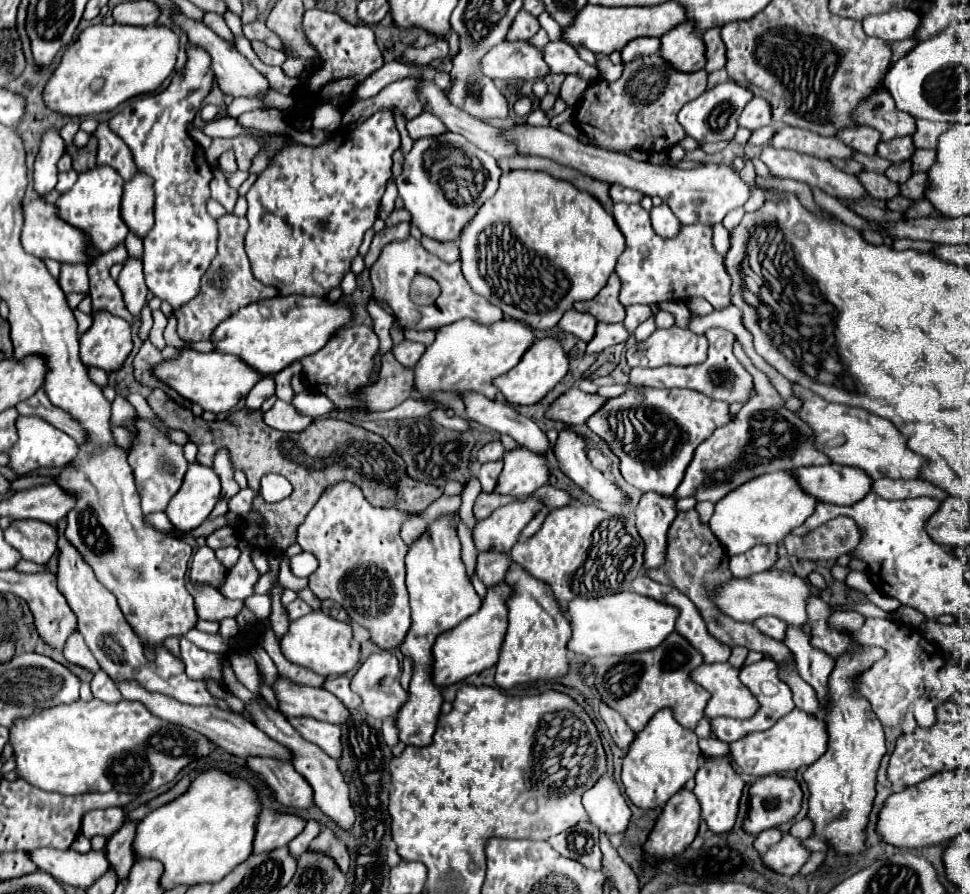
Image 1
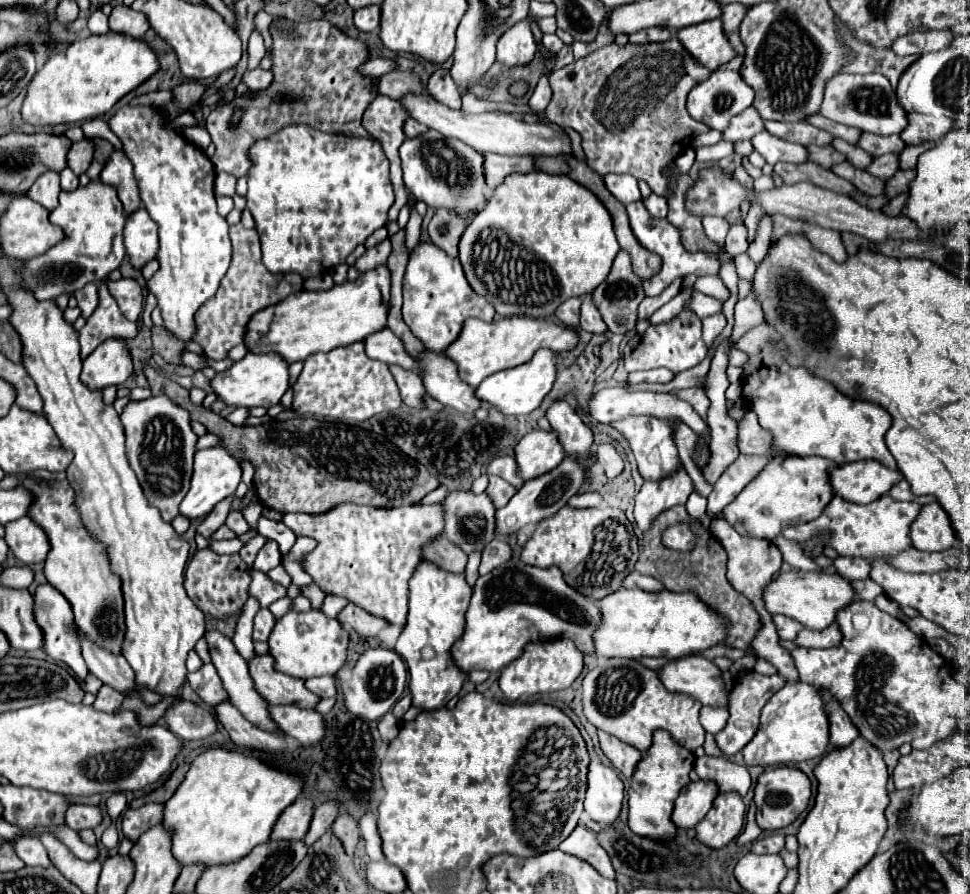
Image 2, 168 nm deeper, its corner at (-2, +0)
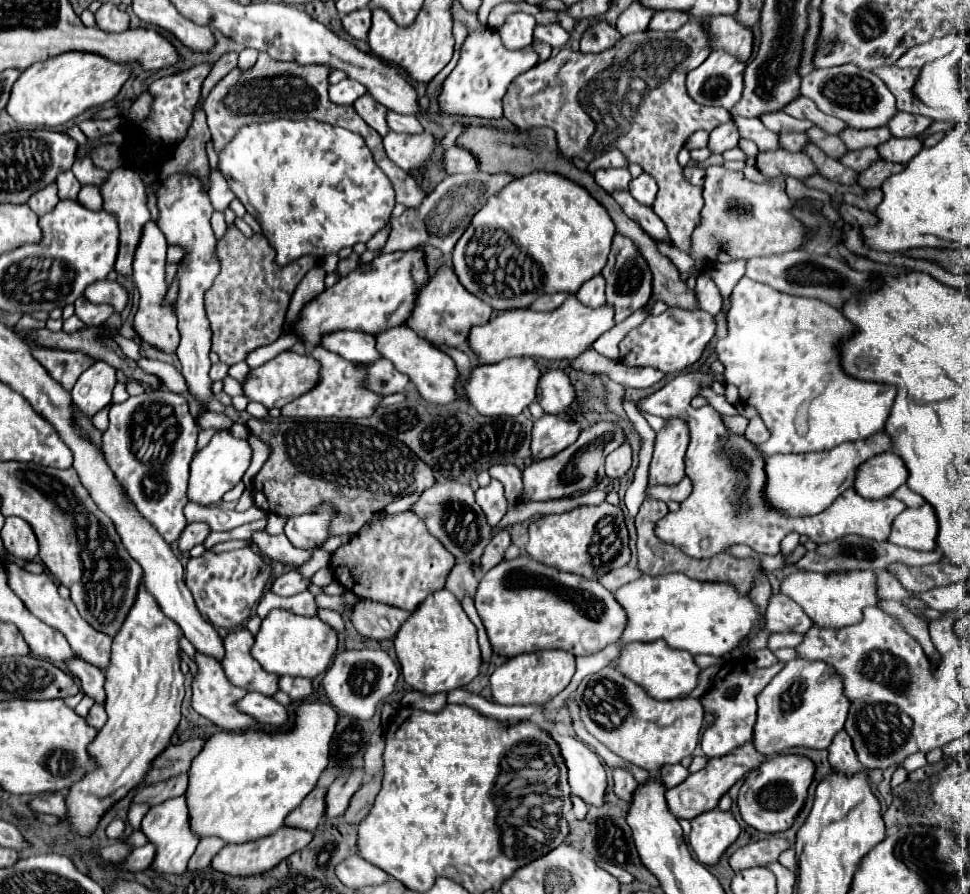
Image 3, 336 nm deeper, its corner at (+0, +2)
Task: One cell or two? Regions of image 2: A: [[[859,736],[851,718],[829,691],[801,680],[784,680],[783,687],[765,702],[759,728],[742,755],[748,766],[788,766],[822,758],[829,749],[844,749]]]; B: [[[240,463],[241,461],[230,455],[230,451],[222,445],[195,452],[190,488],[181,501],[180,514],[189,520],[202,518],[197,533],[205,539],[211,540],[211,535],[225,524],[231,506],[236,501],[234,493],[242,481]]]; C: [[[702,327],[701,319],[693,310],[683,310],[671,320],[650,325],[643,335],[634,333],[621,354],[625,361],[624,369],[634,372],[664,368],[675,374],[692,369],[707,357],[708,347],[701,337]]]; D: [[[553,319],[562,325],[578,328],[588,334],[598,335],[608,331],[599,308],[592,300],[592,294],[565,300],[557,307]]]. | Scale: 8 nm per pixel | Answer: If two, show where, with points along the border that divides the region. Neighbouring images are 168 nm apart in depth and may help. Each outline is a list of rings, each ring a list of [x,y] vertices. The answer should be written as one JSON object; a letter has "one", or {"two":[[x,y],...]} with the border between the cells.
{"A":{"two":[[820,689],[819,691],[825,702],[824,709],[827,713],[829,724],[829,748]]},"B":{"two":[[233,495],[223,498],[202,518]]},"C":"one","D":{"two":[[582,298],[579,307],[579,328]]}}

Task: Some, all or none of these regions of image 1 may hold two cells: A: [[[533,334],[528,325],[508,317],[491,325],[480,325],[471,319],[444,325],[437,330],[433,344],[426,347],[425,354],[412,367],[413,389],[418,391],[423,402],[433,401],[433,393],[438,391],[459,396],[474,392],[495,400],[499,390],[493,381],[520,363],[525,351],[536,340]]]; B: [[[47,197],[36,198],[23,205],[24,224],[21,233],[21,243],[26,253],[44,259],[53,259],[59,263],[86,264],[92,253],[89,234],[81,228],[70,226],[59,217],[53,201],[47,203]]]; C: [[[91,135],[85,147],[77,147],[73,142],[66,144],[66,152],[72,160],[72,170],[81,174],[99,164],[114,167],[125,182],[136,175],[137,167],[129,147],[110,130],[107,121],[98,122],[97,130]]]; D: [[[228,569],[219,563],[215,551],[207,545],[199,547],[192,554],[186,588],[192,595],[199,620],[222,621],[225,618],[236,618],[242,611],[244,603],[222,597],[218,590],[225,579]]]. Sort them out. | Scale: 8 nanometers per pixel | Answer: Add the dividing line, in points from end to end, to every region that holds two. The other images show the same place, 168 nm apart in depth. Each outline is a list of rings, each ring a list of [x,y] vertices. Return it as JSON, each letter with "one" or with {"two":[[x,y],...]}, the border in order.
{"A":"one","B":"one","C":{"two":[[92,136],[97,142],[97,163]]},"D":{"two":[[187,577],[201,584],[211,583],[217,588]]}}

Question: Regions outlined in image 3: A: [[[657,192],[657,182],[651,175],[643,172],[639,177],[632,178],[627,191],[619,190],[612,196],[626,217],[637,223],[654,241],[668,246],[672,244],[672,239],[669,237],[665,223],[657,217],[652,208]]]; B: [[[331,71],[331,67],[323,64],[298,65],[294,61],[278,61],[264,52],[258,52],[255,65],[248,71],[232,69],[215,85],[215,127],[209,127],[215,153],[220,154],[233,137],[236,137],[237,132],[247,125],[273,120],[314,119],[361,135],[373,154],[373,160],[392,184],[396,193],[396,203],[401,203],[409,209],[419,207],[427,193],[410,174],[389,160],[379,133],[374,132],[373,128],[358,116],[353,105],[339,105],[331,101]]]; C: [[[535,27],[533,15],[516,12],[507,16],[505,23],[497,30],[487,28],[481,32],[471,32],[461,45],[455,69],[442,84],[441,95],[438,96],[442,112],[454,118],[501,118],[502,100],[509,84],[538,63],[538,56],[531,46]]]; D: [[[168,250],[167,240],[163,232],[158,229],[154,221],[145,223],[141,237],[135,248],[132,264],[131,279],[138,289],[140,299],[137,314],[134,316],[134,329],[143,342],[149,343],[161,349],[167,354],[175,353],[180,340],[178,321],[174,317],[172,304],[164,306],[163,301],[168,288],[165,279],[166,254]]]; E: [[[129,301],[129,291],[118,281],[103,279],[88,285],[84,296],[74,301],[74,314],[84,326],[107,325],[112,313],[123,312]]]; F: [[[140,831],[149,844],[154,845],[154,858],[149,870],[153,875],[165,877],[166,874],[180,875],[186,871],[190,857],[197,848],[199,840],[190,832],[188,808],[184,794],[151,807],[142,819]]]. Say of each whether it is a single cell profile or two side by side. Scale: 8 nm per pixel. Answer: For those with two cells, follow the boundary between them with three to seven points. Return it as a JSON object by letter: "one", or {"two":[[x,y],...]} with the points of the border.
{"A":{"two":[[628,189],[638,202],[651,206]]},"B":"one","C":{"two":[[496,30],[500,36],[500,41],[509,49],[530,45]]},"D":"one","E":{"two":[[84,296],[95,302],[106,303],[114,311]]},"F":"one"}

